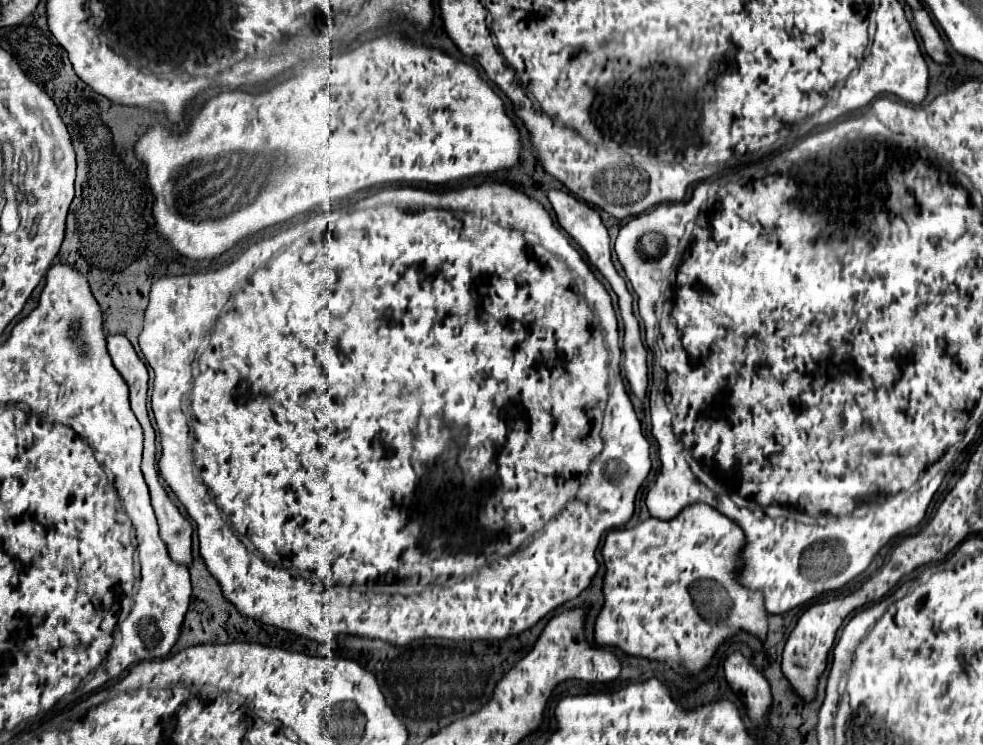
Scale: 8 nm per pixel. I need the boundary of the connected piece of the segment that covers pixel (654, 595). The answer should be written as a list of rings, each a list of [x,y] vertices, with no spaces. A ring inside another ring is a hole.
[[[702,503],[686,507],[670,521],[650,517],[635,527],[612,529],[606,535],[602,549],[608,569],[604,575],[606,603],[594,627],[596,643],[602,647],[620,647],[628,655],[670,661],[673,667],[688,667],[691,674],[697,675],[712,659],[718,645],[736,635],[740,629],[764,639],[768,613],[762,597],[736,583],[738,551],[742,543],[744,533],[740,527],[714,507]]]

